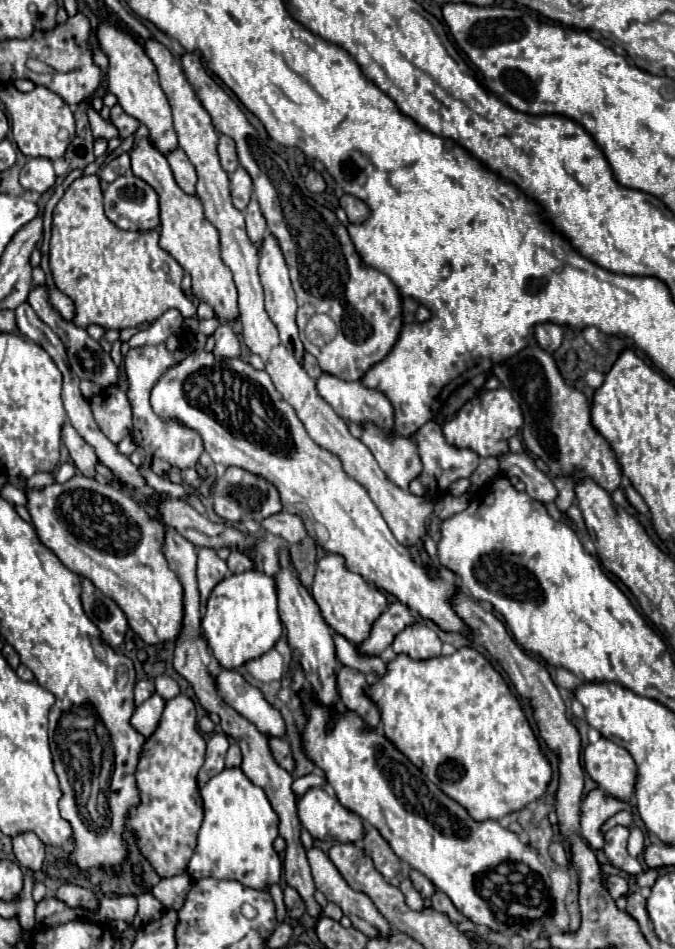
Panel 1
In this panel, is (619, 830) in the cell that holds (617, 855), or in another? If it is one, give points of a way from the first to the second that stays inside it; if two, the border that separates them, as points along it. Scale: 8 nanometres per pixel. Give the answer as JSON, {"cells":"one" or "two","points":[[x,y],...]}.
{"cells":"one","points":[[616,844]]}

